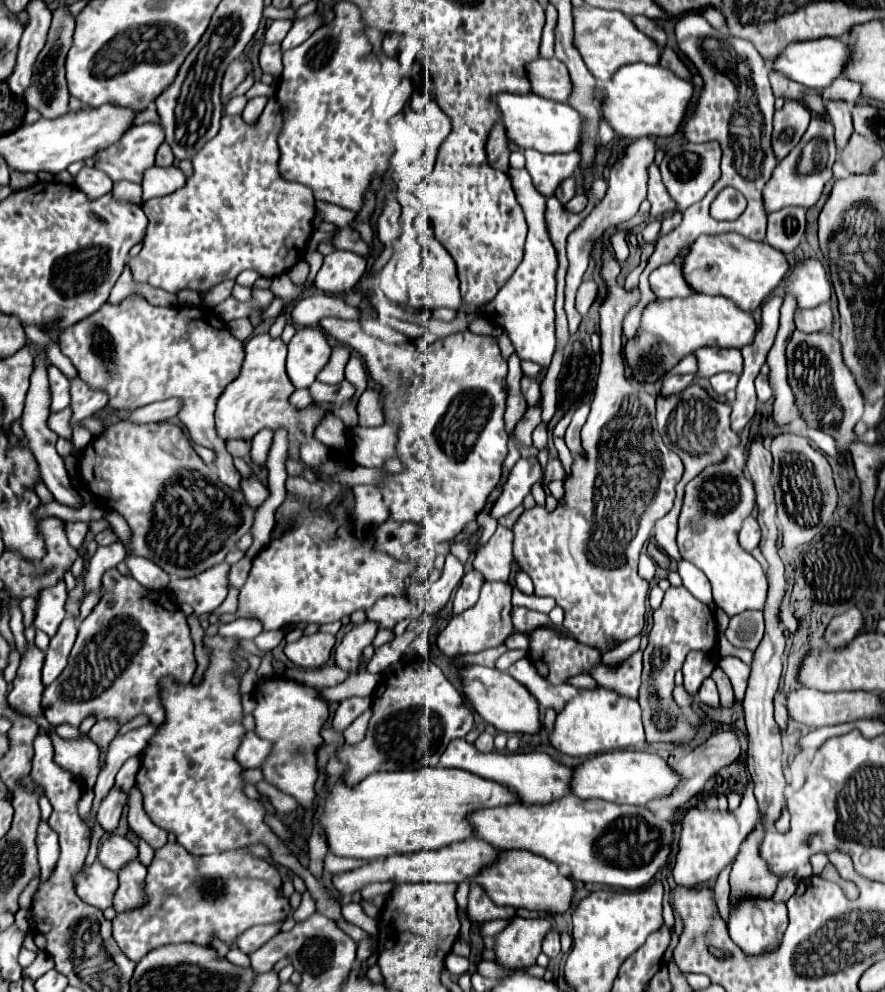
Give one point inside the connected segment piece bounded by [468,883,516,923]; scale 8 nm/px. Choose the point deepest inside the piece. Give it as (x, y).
(480, 909)

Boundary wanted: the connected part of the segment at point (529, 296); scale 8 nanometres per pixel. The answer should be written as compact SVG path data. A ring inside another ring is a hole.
M508 169L508 175L514 183L514 193L528 225L526 247L524 247L524 259L522 265L512 273L512 277L506 281L506 285L500 289L496 299L486 307L486 317L492 323L498 323L508 337L512 339L512 345L520 359L534 361L538 365L550 365L554 347L556 347L556 325L554 325L554 297L556 297L556 250L550 243L545 222L545 209L547 198L532 185L532 177L526 169ZM528 269L528 273L524 271ZM522 275L528 277L522 277Z

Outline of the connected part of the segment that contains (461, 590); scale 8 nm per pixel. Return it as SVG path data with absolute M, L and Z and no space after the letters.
M476 569L468 571L468 573L462 577L462 581L460 581L460 585L458 585L458 591L456 591L456 595L454 595L454 603L452 603L454 615L470 609L470 607L478 601L478 587L482 587L482 583L484 583L484 577L482 577L482 573L476 571Z

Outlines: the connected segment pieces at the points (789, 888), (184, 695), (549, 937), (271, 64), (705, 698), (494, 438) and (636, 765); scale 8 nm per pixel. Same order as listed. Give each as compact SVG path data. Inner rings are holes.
M782 877L774 891L774 901L786 901L794 893L794 877Z
M220 635L204 637L204 643L212 649L212 657L202 685L176 685L172 679L162 679L160 695L166 707L166 723L150 739L150 747L144 753L142 767L136 775L136 783L144 795L144 811L158 827L172 831L178 843L192 855L212 855L254 843L268 845L276 863L290 867L294 875L304 879L306 889L316 903L316 911L336 921L354 941L360 941L366 933L342 917L340 903L328 895L322 883L292 857L264 823L264 805L242 793L246 783L240 777L242 767L238 767L234 759L234 751L238 749L244 731L240 725L242 703L238 683L232 681L232 669L236 667L234 651L240 649L236 639Z
M554 927L546 933L544 943L542 943L542 951L544 951L550 959L560 953L560 933L558 933Z
M272 43L272 45L264 45L260 51L260 67L264 69L264 73L272 73L276 77L274 85L278 83L278 75L282 73L282 51L280 51L280 43Z
M706 679L706 683L702 683L702 687L698 691L698 701L702 701L704 705L708 705L712 709L720 709L718 689L716 689L716 683L712 679Z
M326 317L320 321L320 327L336 337L342 345L354 349L364 359L366 371L370 379L380 385L380 403L384 411L384 419L398 427L396 435L396 457L402 461L404 469L400 473L388 473L376 485L382 493L382 501L390 511L392 521L410 521L424 527L436 543L450 541L460 531L476 519L476 515L486 505L488 495L496 487L500 479L500 467L506 455L506 427L504 427L504 411L506 411L506 397L508 397L508 365L506 359L500 355L500 349L492 337L476 335L472 331L460 331L454 335L444 337L434 347L444 345L446 357L442 361L440 373L434 379L426 377L422 355L418 347L408 341L404 345L388 345L372 335L366 335L358 321L344 321L336 317ZM400 375L420 375L410 379L410 387L406 391L406 403L398 403L398 395L402 395L404 379Z
M610 751L594 755L572 769L570 793L580 799L604 799L618 805L646 805L652 799L670 795L676 783L678 775L660 755L648 751Z

